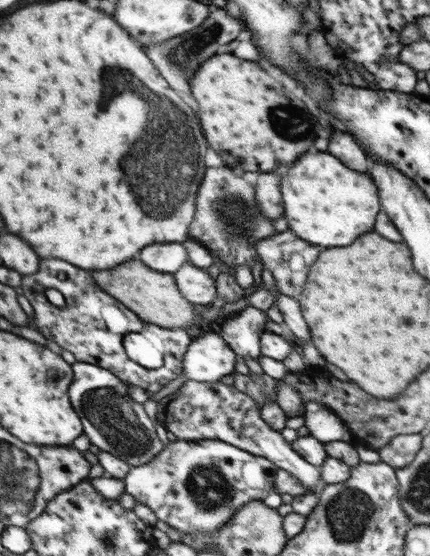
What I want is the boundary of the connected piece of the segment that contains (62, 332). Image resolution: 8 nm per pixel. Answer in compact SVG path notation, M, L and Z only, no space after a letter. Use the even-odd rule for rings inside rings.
M40 259L38 271L22 277L20 291L34 309L34 317L32 317L34 327L40 329L40 333L44 333L46 339L54 341L61 349L70 351L75 361L103 367L113 373L121 383L139 387L150 394L158 392L160 387L164 387L168 381L176 379L181 374L182 353L186 352L186 347L190 343L186 330L162 329L144 322L117 298L113 298L103 289L98 289L88 271L76 269L66 261ZM47 289L55 289L62 294L64 299L62 307L55 307L48 302L48 299L44 297ZM130 332L140 333L140 335L146 335L146 333L158 335L160 347L164 351L164 362L160 367L146 369L128 359L122 347L122 336Z

